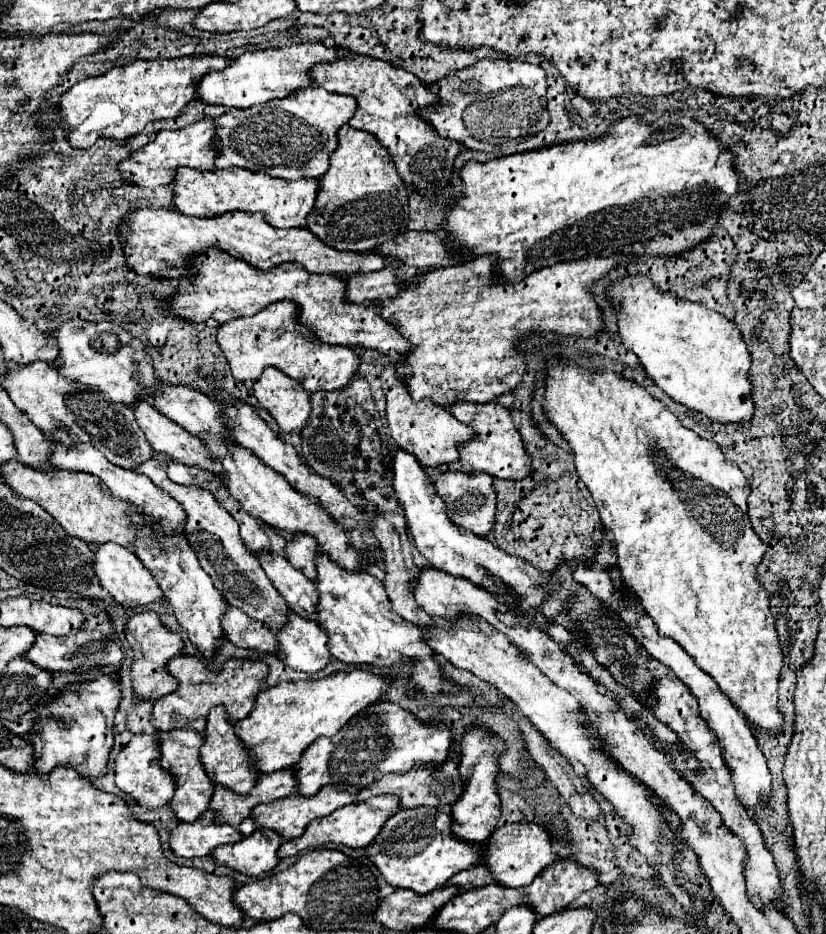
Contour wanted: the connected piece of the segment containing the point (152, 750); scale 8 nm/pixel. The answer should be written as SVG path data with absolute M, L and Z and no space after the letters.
M133 735L129 745L121 749L121 753L115 757L115 765L113 765L115 785L127 795L131 795L135 803L139 803L145 809L157 809L167 805L169 799L173 797L175 781L167 771L161 769L159 761L161 759L159 759L159 747L155 735Z

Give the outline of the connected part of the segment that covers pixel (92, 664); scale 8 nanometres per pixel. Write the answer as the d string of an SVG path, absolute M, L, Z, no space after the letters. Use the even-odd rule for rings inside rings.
M37 635L33 647L27 651L25 657L31 663L37 663L37 667L41 667L41 669L45 669L49 673L55 673L55 671L77 671L77 673L83 673L83 671L93 671L93 669L103 667L103 665L119 665L119 669L121 669L123 651L121 651L121 647L115 641L107 641L107 639L93 641L93 643L87 643L87 645L79 647L73 641L67 643L67 637Z

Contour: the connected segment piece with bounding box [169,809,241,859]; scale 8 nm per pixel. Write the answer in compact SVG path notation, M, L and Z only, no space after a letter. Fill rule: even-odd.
M211 809L199 815L193 823L179 823L169 837L169 847L177 857L193 859L211 855L213 849L237 843L241 839L241 833L235 827L219 825L215 823L215 815Z

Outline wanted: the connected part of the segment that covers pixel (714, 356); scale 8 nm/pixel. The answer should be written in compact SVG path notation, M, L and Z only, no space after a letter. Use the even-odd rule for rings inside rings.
M647 275L617 279L605 287L605 295L619 315L619 335L623 345L639 357L647 377L653 379L653 383L673 401L721 423L743 423L753 417L751 383L747 379L751 355L745 341L741 339L741 331L733 321L709 311L707 307L701 307L701 303L659 291Z

